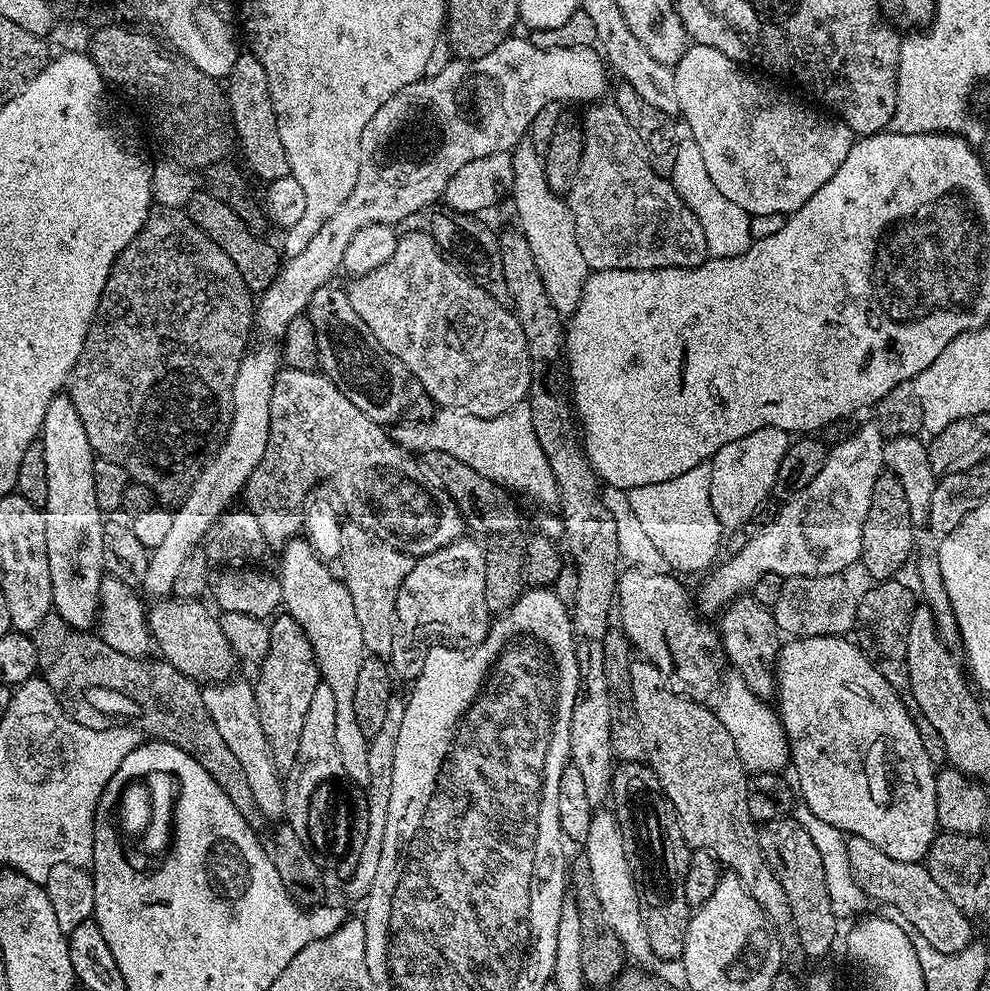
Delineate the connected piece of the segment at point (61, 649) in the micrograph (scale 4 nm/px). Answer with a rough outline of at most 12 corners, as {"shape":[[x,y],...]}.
{"shape":[[57,614],[35,630],[65,714],[140,720],[266,821],[201,685]]}

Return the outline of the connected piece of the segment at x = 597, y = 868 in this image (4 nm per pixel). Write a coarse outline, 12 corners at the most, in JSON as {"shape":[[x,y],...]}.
{"shape":[[593,811],[582,854],[625,957],[653,959],[615,811]]}

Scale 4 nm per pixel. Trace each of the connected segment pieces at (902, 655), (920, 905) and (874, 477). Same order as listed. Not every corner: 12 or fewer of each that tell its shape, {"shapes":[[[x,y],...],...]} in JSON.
{"shapes":[[[893,578],[859,597],[860,649],[900,693],[933,762],[944,740],[910,692],[906,634],[918,596]],[[848,836],[850,872],[869,901],[895,906],[947,956],[973,921],[920,862]],[[868,422],[694,592],[716,618],[762,574],[860,559],[884,442]]]}

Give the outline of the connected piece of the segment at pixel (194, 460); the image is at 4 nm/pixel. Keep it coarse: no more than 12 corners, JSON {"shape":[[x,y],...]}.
{"shape":[[183,208],[118,254],[72,405],[172,506],[220,448],[254,332]]}

